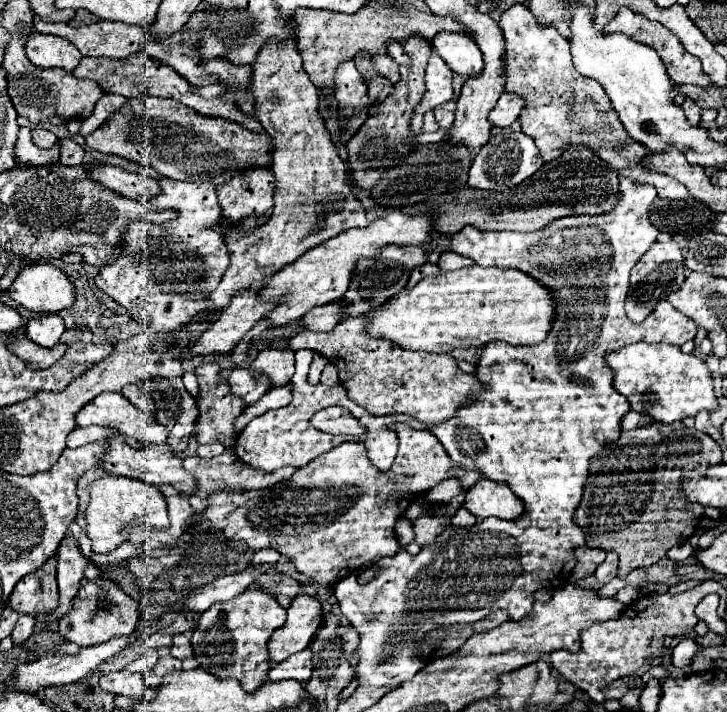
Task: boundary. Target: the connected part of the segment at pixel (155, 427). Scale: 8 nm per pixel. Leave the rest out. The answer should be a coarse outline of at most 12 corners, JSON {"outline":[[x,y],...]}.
{"outline":[[101,393],[75,415],[79,427],[113,427],[145,447],[167,441],[155,417],[119,393]]}

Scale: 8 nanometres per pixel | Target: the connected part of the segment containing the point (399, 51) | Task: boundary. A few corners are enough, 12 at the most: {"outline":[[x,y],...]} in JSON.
{"outline":[[387,41],[387,55],[393,57],[397,65],[407,65],[403,57],[403,45],[399,41]]}

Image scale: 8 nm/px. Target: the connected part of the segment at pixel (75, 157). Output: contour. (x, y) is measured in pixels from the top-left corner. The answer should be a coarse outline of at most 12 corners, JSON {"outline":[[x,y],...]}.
{"outline":[[59,139],[59,163],[83,165],[83,147],[73,139]]}

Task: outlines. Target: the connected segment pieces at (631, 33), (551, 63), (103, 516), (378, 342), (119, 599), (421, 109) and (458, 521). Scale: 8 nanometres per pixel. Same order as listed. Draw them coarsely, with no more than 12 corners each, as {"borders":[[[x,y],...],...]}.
{"borders":[[[621,7],[603,33],[659,53],[673,83],[711,85],[699,59],[661,23]],[[515,3],[499,21],[505,91],[545,161],[569,143],[613,169],[647,149],[627,139],[569,43]],[[141,479],[91,485],[87,537],[95,553],[133,527],[167,529],[163,493]],[[363,315],[301,331],[377,417],[427,425],[483,389],[447,353],[363,335]],[[83,579],[59,635],[79,647],[131,635],[139,601]],[[431,55],[411,129],[421,133],[423,113],[453,99],[453,71],[439,55]],[[461,507],[451,525],[473,527],[477,519]]]}

